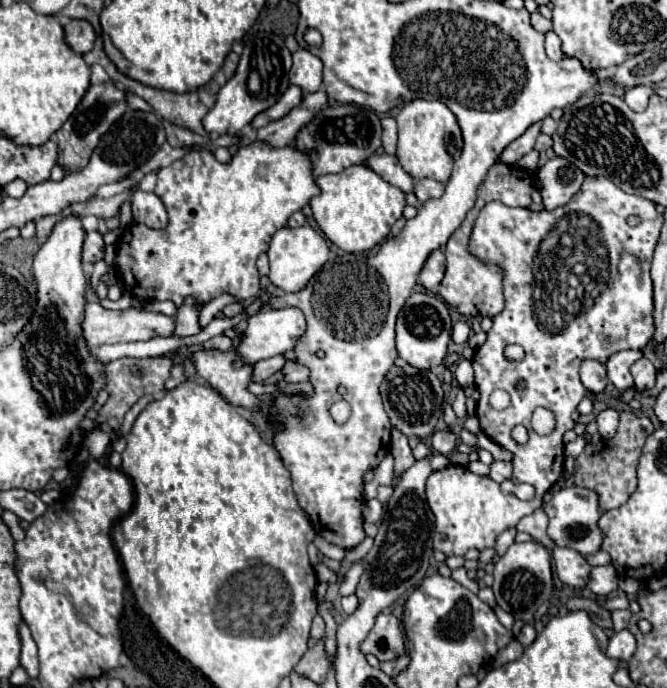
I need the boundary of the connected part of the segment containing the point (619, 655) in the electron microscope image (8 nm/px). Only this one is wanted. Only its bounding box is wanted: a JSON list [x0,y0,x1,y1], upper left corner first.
[607,629,635,661]

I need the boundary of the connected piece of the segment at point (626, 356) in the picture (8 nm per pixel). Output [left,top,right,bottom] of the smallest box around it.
[607,351,643,391]

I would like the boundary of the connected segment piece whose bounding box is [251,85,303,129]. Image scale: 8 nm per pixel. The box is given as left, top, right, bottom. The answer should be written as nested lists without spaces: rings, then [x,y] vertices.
[[[291,85],[291,87],[285,91],[285,95],[283,95],[273,107],[265,109],[263,113],[259,113],[259,115],[251,121],[251,127],[253,127],[253,129],[259,129],[259,127],[269,125],[271,121],[277,121],[277,119],[285,117],[293,107],[301,105],[301,97],[303,97],[303,91],[301,91],[299,87],[295,87],[295,85]]]

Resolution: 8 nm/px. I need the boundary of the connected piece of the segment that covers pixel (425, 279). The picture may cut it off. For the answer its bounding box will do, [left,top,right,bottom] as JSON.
[419,251,445,293]

